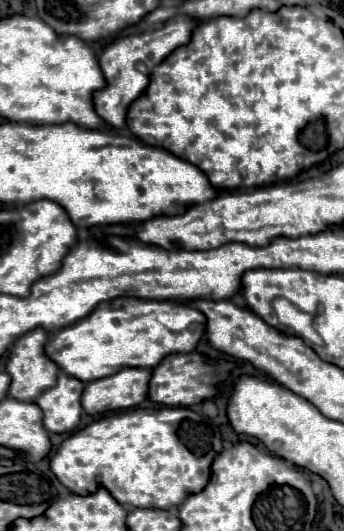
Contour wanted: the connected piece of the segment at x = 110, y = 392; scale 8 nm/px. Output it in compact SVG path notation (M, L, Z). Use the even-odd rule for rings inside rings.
M125 368L113 376L87 382L83 408L89 414L127 410L139 406L149 392L149 368Z

